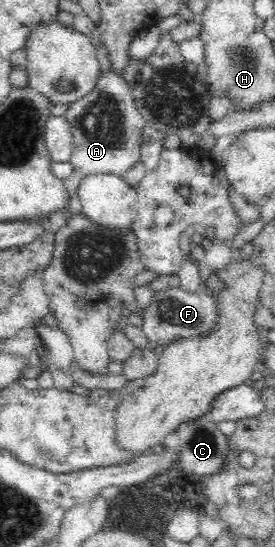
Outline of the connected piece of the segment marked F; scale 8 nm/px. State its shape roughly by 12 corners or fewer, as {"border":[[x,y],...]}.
{"border":[[154,291],[142,309],[148,340],[168,345],[212,332],[208,291]]}

